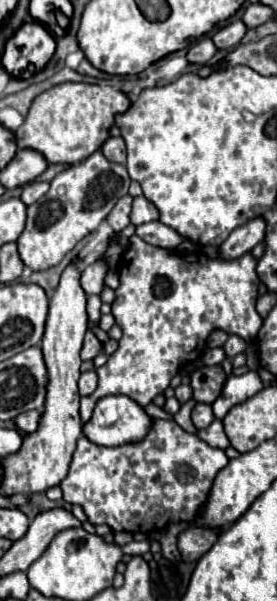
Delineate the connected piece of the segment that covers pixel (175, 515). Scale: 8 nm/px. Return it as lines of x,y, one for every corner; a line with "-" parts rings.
154,420
150,434
136,444
108,448
108,446
98,446
90,442
86,436
82,436
74,450
68,476
60,482
60,488
64,492
64,500
68,504
80,504
94,526
108,524
114,532
152,532
152,530
166,528
168,524
186,522
188,528
178,534
178,550
182,562
196,562
214,546
218,534
222,532
220,528
198,526
196,518
202,516
216,474
228,462
230,460
224,454
224,450
208,446
196,434
184,432
174,420

